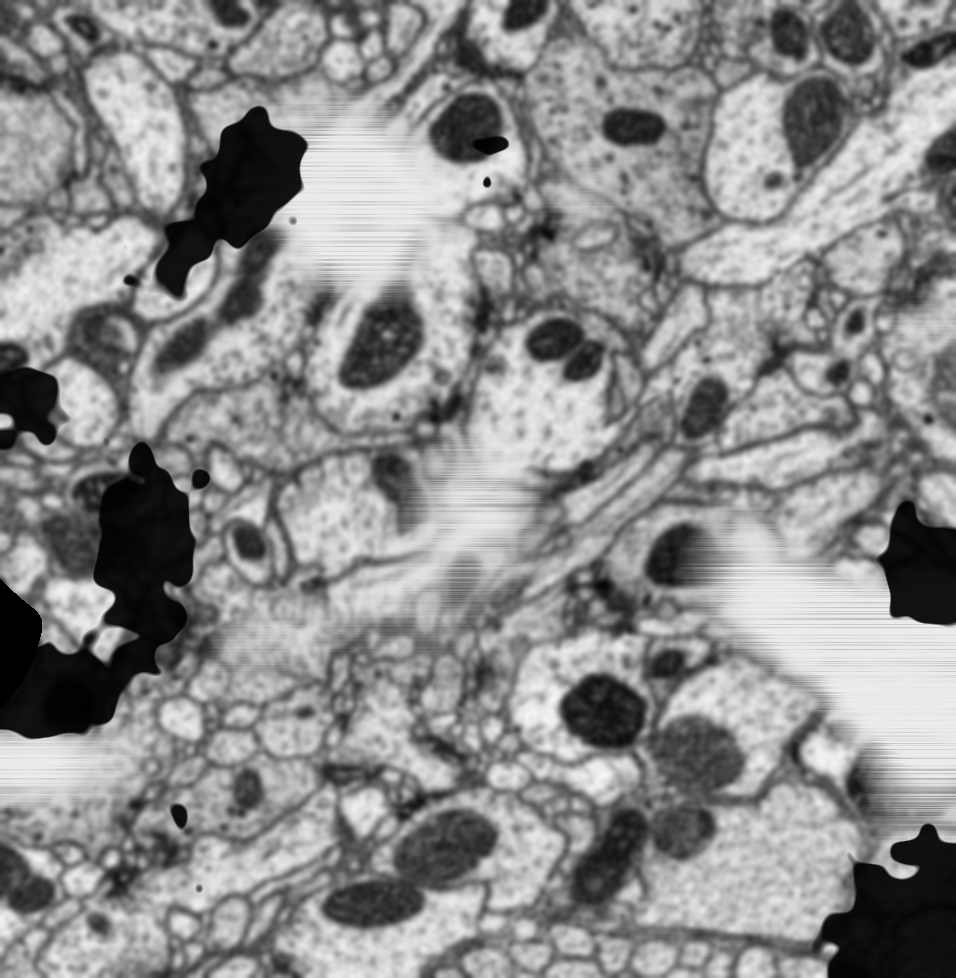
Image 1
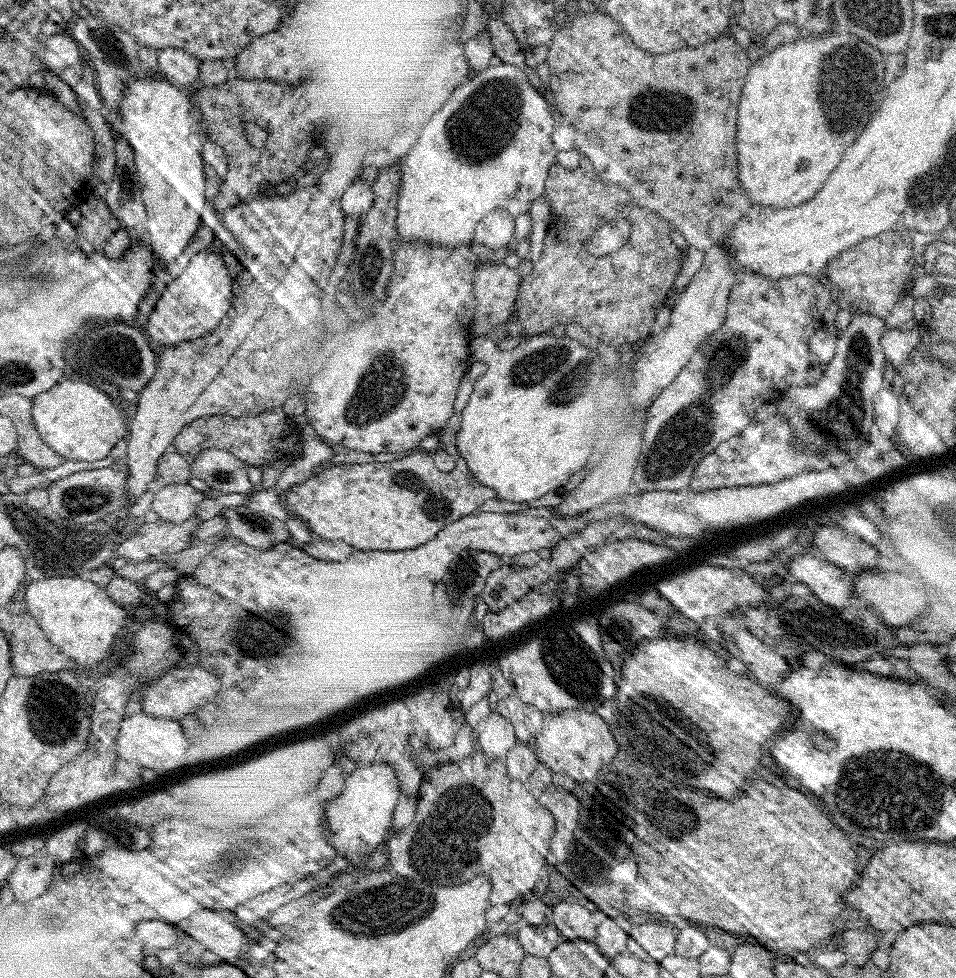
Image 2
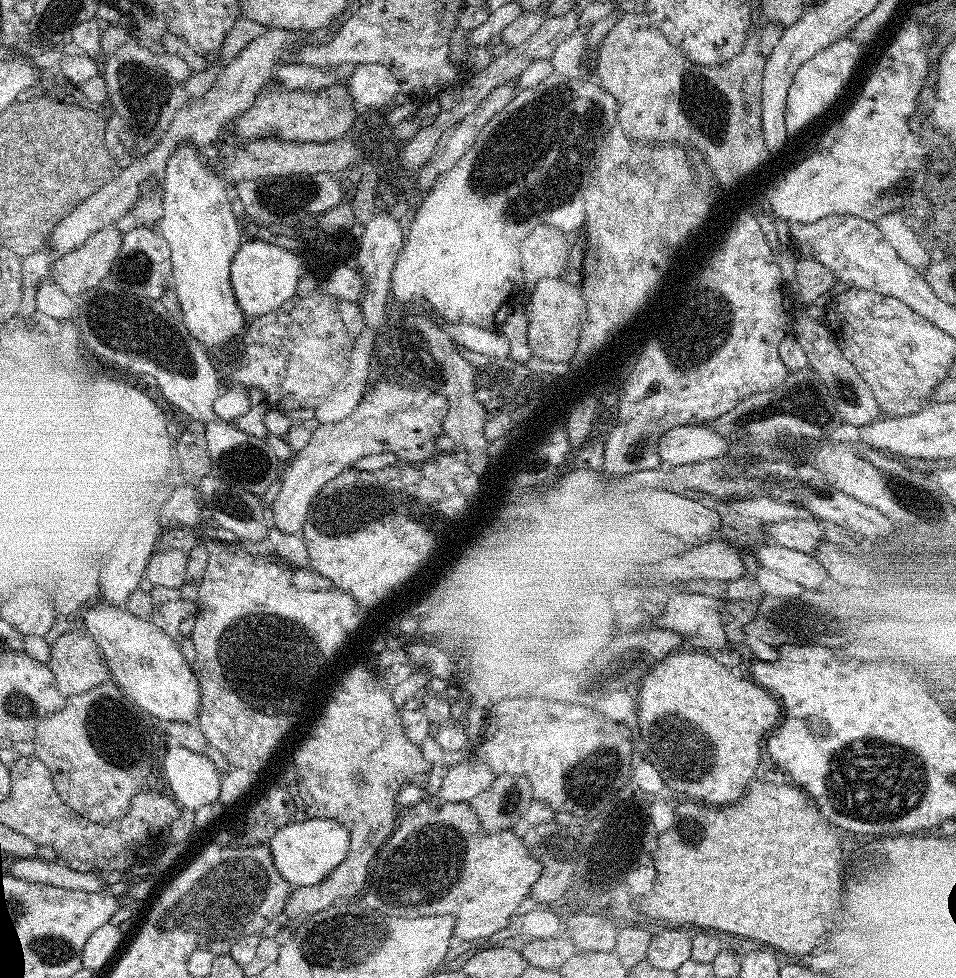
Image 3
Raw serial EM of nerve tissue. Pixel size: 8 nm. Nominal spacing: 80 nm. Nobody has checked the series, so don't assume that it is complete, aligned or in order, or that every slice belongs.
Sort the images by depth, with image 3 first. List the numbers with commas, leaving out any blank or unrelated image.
3, 2, 1

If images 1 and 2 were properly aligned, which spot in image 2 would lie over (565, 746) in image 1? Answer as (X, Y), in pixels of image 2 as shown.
(541, 695)

